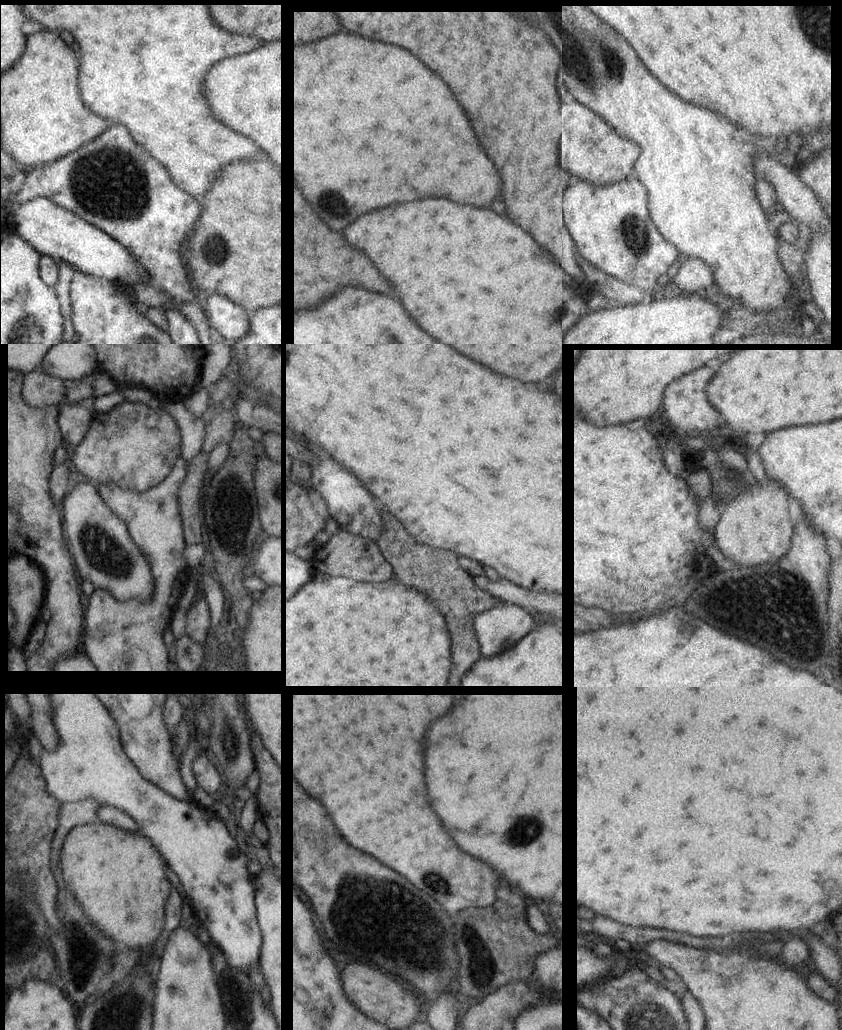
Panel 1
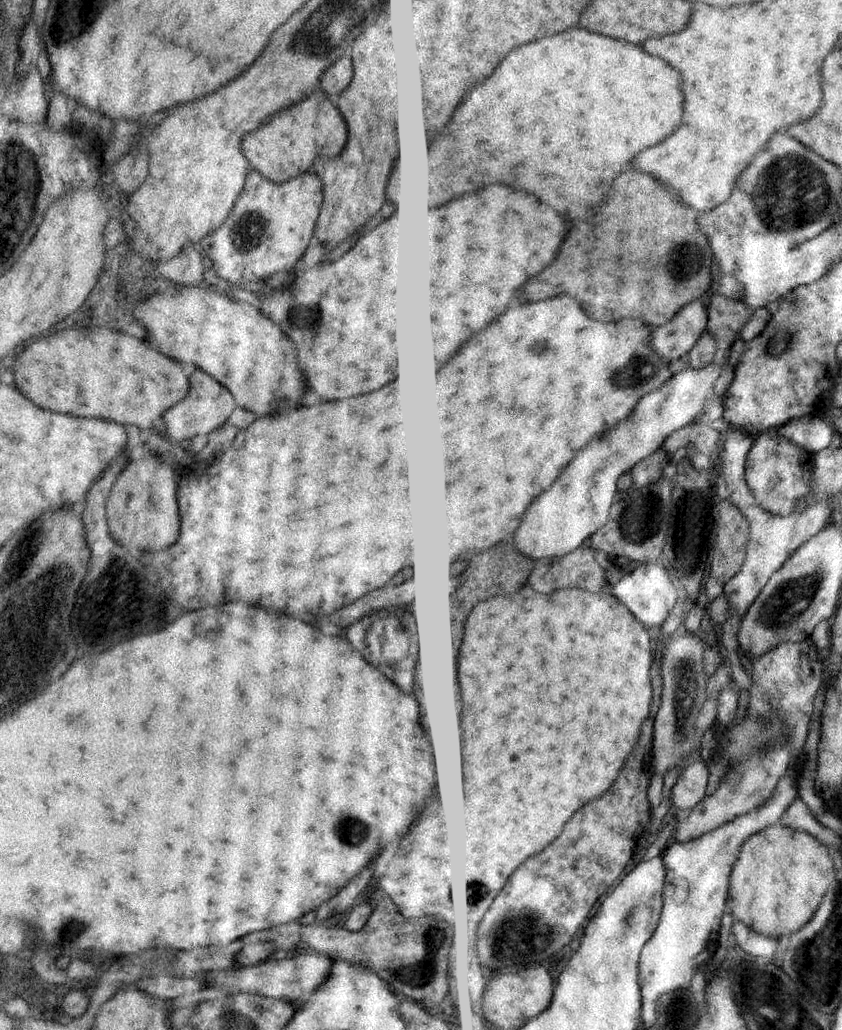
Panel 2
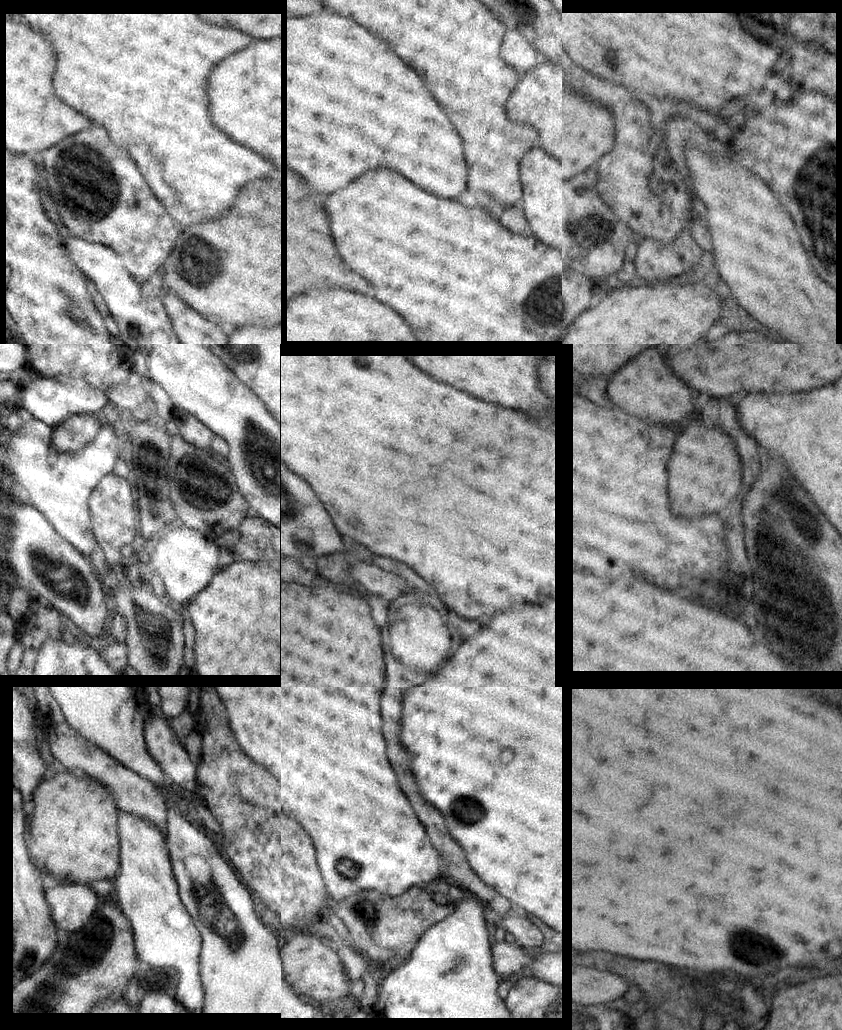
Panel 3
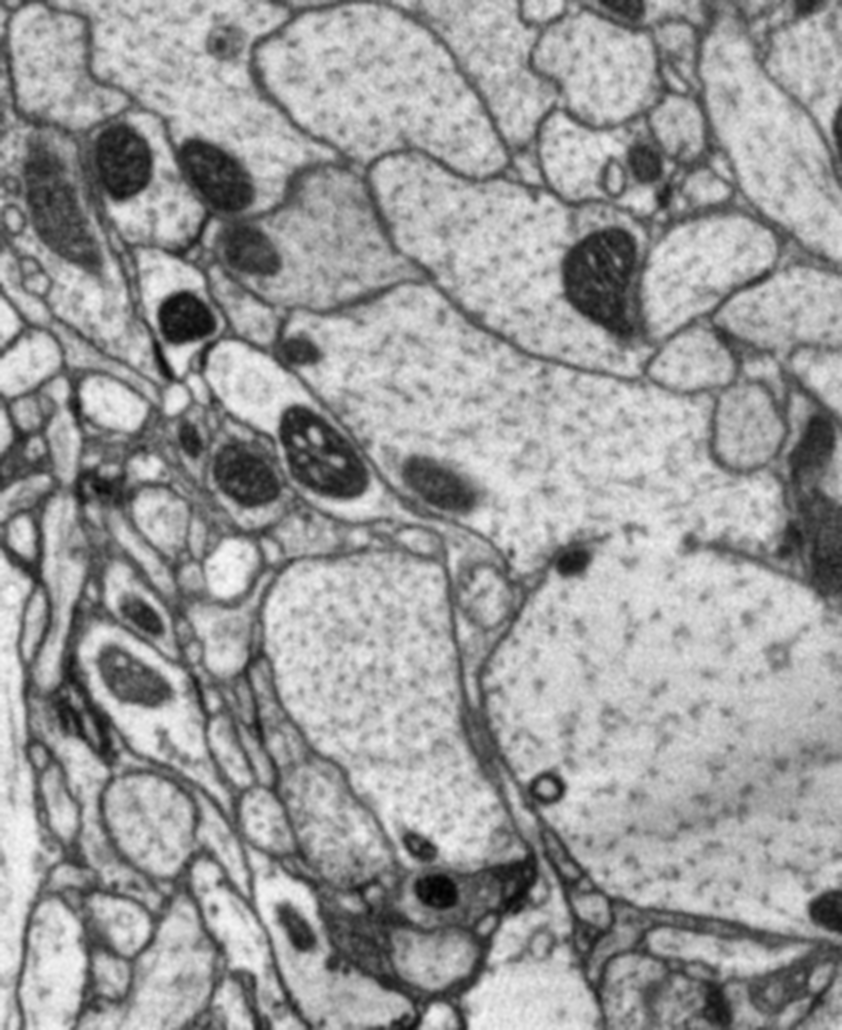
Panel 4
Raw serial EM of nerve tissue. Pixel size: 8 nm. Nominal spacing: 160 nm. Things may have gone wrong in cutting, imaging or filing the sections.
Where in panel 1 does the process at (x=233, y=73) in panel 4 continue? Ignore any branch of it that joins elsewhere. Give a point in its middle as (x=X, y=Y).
(x=143, y=66)

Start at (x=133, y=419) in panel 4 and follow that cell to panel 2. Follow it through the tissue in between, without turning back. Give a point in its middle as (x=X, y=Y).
(x=809, y=433)

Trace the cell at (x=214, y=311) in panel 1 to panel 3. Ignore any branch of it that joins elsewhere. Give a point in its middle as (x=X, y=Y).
(x=205, y=341)

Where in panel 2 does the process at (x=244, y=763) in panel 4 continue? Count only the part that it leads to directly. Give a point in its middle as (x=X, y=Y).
(x=689, y=789)

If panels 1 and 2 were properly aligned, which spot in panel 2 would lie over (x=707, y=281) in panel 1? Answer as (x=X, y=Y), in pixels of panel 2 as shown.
(x=180, y=283)

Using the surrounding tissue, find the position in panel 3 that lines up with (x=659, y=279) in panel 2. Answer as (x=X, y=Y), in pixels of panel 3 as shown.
(x=203, y=277)

